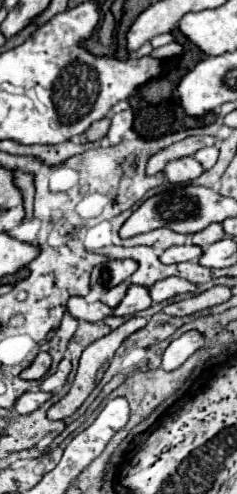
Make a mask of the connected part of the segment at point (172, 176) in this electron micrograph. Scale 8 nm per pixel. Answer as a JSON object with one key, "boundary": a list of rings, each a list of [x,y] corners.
{"boundary":[[[184,156],[178,160],[172,160],[166,164],[164,168],[164,176],[172,182],[172,184],[184,184],[184,182],[192,182],[194,178],[198,178],[204,172],[202,164],[198,160],[194,160],[194,156]]]}

